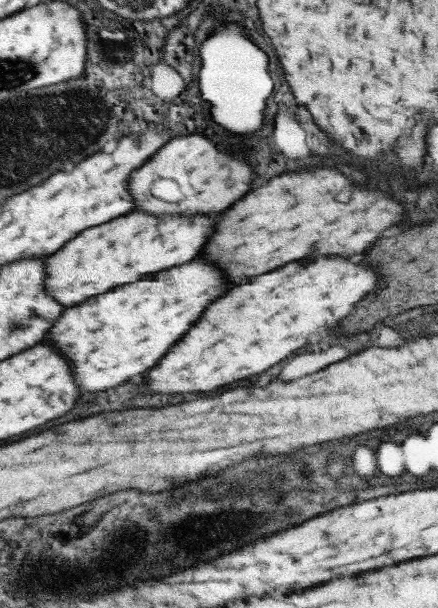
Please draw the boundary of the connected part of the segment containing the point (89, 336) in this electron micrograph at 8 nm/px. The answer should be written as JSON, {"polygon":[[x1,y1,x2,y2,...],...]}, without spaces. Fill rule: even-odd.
{"polygon":[[196,259,182,267,162,271,156,275,156,279,146,279,134,285,118,287,106,295,88,299,78,307,66,309,66,315,62,315,62,319,54,323,54,327,50,329,48,339,54,347,58,347,58,351,62,351,74,363,74,375,78,375,78,385,84,391,106,391,154,367,170,351,170,347,176,345,192,329,194,323,198,323,206,307,214,303,218,297,222,297,220,291,226,291,226,287,228,281,220,269,216,271,214,265]]}

